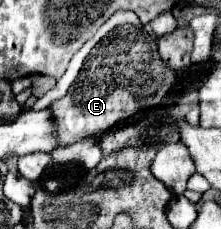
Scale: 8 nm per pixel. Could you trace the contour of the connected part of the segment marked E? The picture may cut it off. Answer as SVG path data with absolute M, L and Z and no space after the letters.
M122 24L114 28L92 48L68 94L48 108L58 128L58 146L70 146L84 138L98 136L122 120L160 106L174 82L176 72L160 60L156 42L144 26Z

